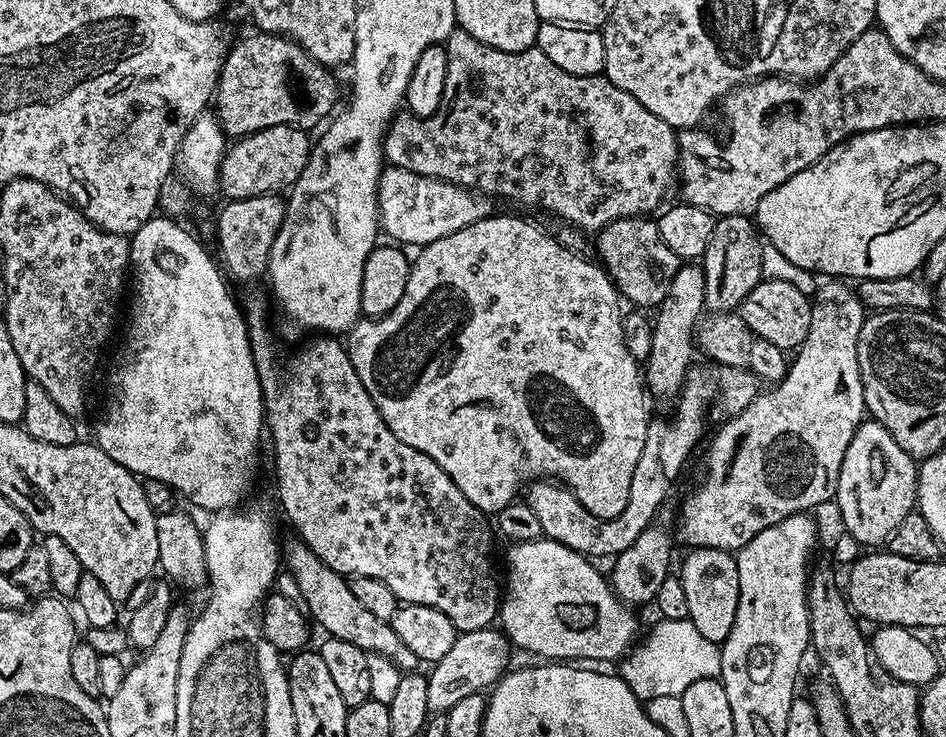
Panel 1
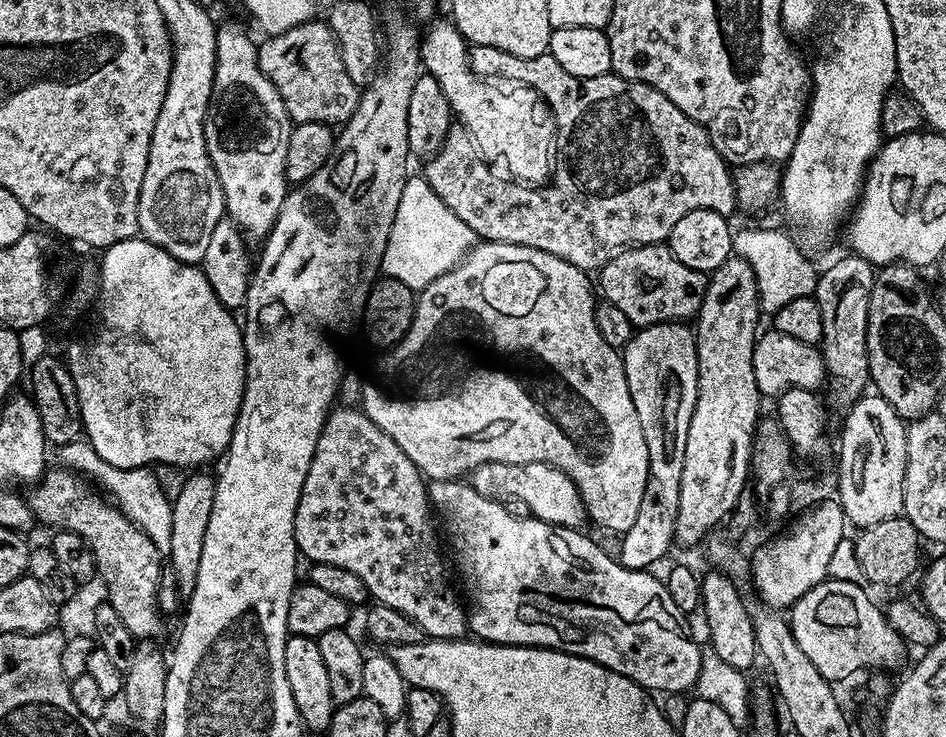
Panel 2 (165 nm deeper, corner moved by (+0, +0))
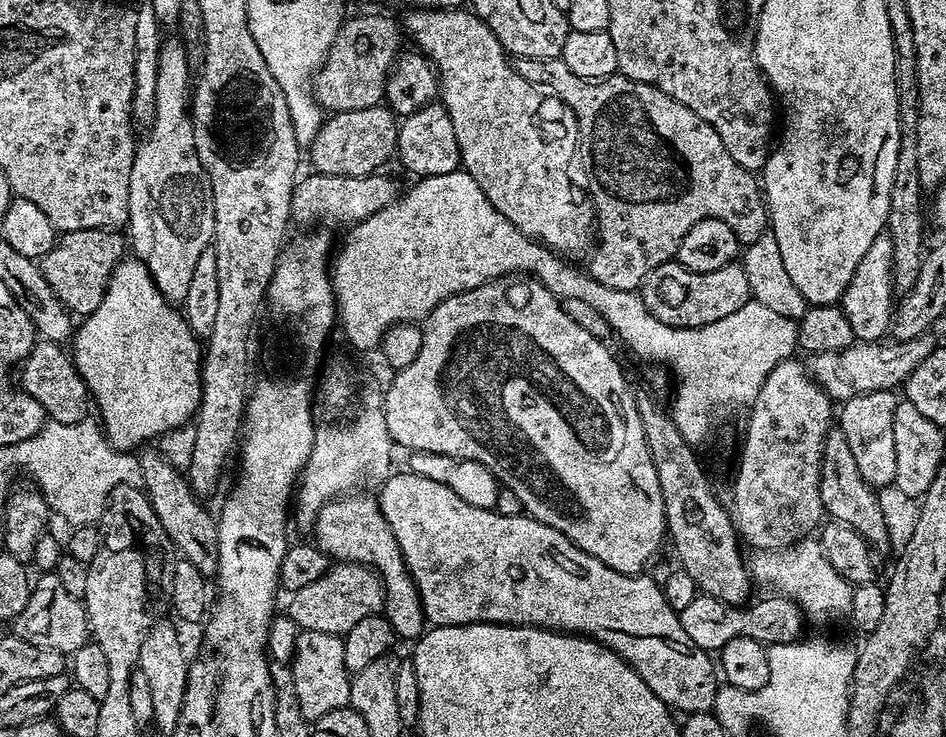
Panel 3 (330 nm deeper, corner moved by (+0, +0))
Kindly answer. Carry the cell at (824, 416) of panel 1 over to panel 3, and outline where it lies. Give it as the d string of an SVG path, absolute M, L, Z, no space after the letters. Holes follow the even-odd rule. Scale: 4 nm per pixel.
M887 234L874 238L874 246L862 254L854 276L838 301L839 308L850 322L855 339L860 342L880 342L889 335L894 319L894 289L892 287L892 259L894 246Z

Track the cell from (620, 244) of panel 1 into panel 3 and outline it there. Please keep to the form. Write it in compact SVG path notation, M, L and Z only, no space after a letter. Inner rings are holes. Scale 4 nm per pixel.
M669 262L658 266L639 289L646 310L658 318L658 322L675 328L701 328L710 326L734 310L742 310L748 300L753 299L746 270L743 263L733 262L718 270L692 272L681 264Z

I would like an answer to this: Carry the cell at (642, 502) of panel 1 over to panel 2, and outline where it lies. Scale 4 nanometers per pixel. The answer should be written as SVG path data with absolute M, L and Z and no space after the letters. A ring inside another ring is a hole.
M486 462L472 469L470 483L478 494L489 496L492 500L517 500L526 502L529 513L535 519L545 520L547 524L557 524L563 528L583 529L588 520L588 511L584 509L584 500L576 484L562 470L553 464L526 462L525 464L503 464Z

